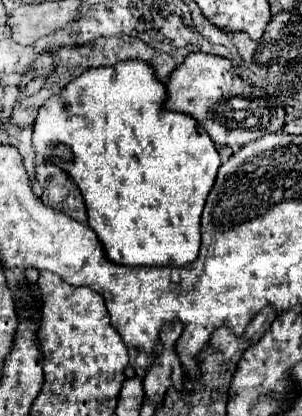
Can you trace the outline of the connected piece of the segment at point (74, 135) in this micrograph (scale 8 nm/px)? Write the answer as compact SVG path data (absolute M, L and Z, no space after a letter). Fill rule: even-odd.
M126 60L126 62L118 62L114 66L92 68L92 70L84 72L80 78L72 80L64 88L64 94L60 94L62 98L52 96L46 100L46 104L38 110L38 116L34 122L34 136L32 136L34 154L36 156L44 154L48 162L62 168L74 180L74 184L80 188L84 202L86 202L88 224L94 228L96 236L102 240L102 246L106 248L108 258L116 260L118 264L124 264L124 266L186 266L196 260L198 250L200 250L200 214L202 214L206 196L214 184L216 172L220 168L220 156L218 156L208 132L194 118L190 118L182 112L166 110L164 108L166 92L168 92L166 86L156 78L156 70L150 64L144 64L142 60ZM76 88L84 88L84 96L78 102L76 102Z

